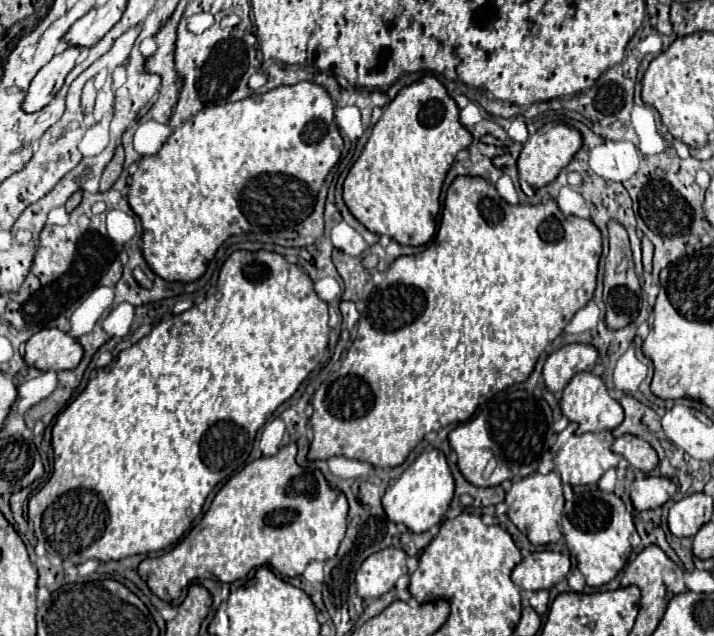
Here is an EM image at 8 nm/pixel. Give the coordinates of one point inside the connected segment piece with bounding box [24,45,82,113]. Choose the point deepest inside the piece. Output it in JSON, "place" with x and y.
{"place":[50,78]}

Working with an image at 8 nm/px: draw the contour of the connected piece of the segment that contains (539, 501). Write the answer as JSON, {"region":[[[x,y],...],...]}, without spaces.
{"region":[[[556,473],[548,475],[528,475],[512,483],[512,489],[506,493],[506,505],[508,505],[508,517],[510,521],[530,539],[534,545],[546,545],[555,543],[562,537],[560,523],[564,515],[565,499],[562,483]]]}

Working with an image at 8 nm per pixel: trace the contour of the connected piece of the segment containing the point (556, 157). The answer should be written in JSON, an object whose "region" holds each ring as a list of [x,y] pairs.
{"region":[[[546,123],[540,127],[534,135],[528,137],[524,143],[524,149],[517,159],[517,169],[519,173],[519,183],[522,191],[529,197],[535,194],[535,189],[540,189],[548,183],[552,183],[560,169],[564,169],[576,151],[582,147],[582,135],[578,129],[564,125],[564,123]]]}

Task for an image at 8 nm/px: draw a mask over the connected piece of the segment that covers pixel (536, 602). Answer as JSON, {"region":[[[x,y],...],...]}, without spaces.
{"region":[[[536,591],[536,593],[530,597],[530,605],[534,607],[534,611],[536,611],[538,615],[544,615],[544,613],[546,613],[548,601],[550,601],[548,591]]]}

